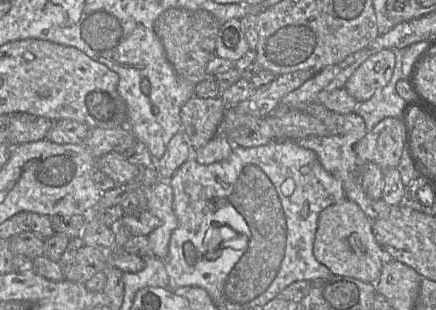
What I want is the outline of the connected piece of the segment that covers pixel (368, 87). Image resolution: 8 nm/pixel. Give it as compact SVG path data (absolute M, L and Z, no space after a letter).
M383 49L370 56L351 75L345 84L348 94L362 103L370 99L377 89L386 86L393 75L395 51Z

